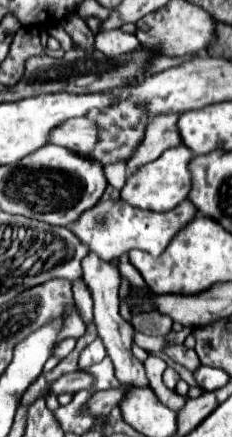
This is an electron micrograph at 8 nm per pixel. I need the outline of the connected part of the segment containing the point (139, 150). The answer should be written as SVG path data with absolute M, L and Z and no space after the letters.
M162 115L162 119L152 119L146 125L144 139L138 143L138 147L134 149L132 157L126 163L126 169L128 169L130 175L138 167L158 159L172 145L176 147L176 145L182 143L182 139L178 135L178 129L176 129L176 121L178 121L176 115Z

